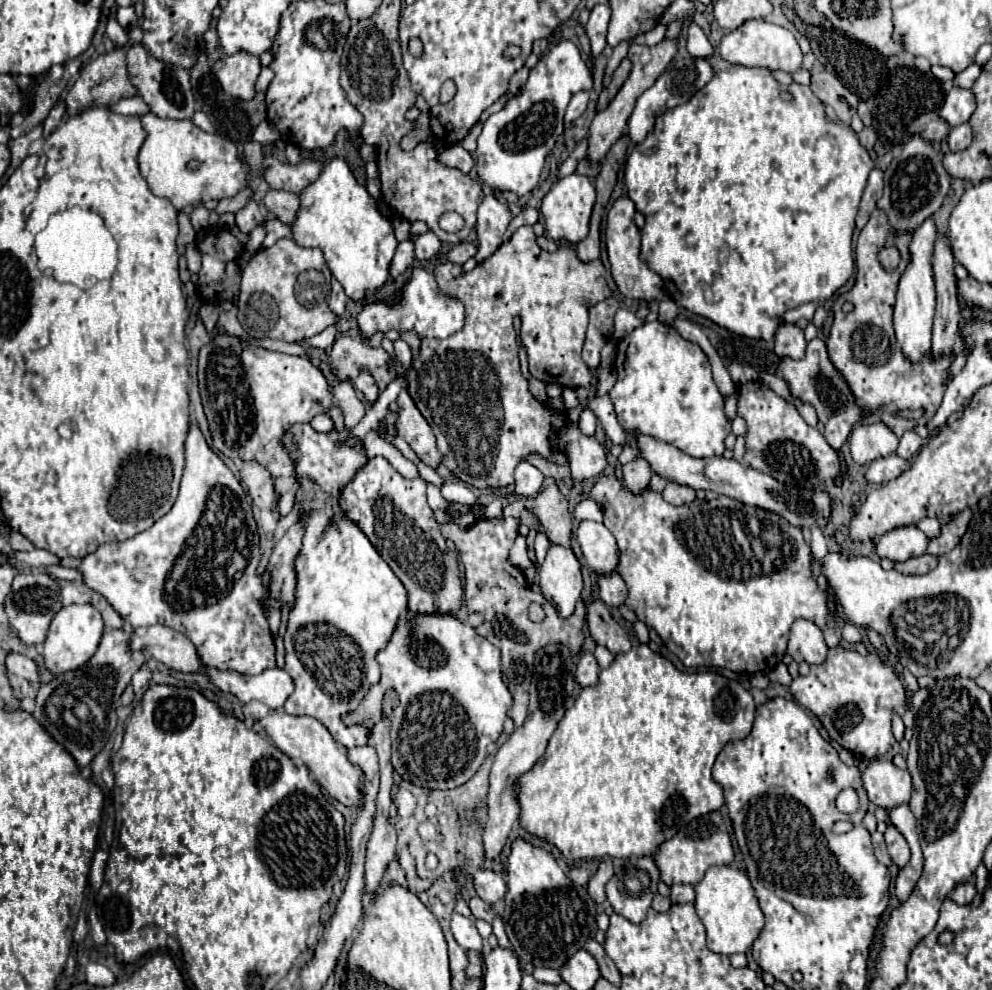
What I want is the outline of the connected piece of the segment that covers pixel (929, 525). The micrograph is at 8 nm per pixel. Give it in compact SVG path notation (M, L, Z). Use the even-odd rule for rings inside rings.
M924 518L922 522L918 522L918 528L928 536L928 538L934 538L934 534L938 534L940 530L940 522L936 518Z

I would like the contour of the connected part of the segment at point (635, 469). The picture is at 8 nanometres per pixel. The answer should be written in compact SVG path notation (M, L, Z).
M636 458L623 466L623 481L632 492L646 490L648 482L652 478L652 468L644 458Z

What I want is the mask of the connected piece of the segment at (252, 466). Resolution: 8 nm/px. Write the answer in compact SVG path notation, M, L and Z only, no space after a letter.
M256 460L240 462L240 478L248 486L248 494L256 506L272 508L274 502L272 476L264 466L260 466Z

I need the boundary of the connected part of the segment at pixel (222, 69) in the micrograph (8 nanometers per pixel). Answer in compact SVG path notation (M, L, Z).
M242 50L212 62L212 72L216 74L226 94L230 94L232 98L250 100L256 92L254 84L260 72L260 60L258 56Z

